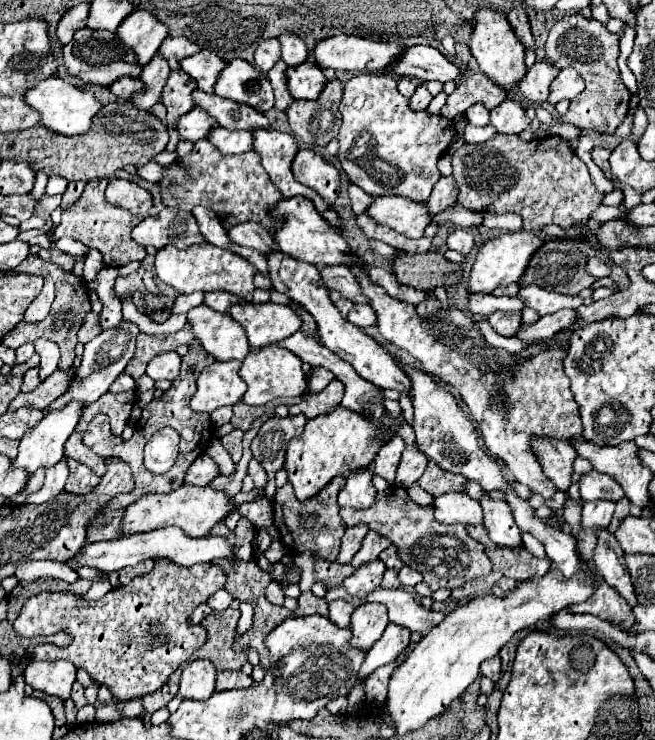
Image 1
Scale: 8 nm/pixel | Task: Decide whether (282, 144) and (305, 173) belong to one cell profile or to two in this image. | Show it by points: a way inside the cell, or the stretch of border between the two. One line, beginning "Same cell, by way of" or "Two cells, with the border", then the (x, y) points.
Two cells, with the border (300, 150), (297, 152), (291, 166), (295, 180), (315, 190), (327, 204), (331, 205)

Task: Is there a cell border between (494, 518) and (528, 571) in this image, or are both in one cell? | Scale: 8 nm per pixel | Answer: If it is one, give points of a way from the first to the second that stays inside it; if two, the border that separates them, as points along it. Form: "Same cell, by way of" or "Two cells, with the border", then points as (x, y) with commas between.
Two cells, with the border (483, 525), (488, 530), (488, 537), (491, 538), (491, 540), (497, 546), (504, 546), (512, 549), (524, 549)

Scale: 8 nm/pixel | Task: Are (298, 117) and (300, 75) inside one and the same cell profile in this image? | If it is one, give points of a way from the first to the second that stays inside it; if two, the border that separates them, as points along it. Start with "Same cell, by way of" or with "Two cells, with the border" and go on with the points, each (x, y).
Two cells, with the border (294, 99), (310, 101), (316, 100), (319, 97), (319, 94), (323, 91), (325, 82), (327, 82), (329, 77)

